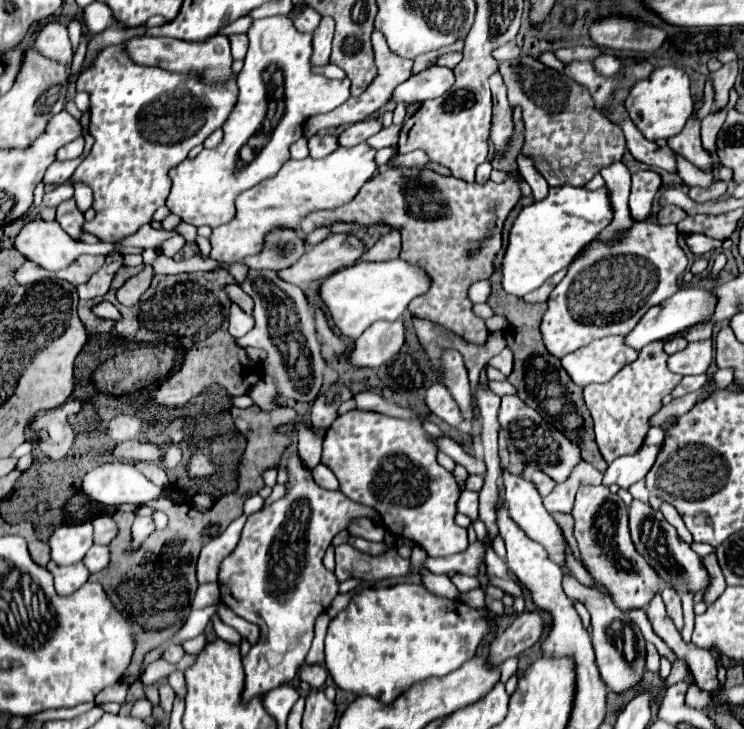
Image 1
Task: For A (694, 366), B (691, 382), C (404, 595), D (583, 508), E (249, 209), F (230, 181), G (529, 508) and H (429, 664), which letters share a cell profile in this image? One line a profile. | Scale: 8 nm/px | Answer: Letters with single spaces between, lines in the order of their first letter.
A
B
C H
D
E
F
G

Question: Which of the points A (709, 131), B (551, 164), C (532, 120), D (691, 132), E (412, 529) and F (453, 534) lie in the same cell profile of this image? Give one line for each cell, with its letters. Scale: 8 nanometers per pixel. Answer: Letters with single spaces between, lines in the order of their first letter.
A
B C
D
E F

